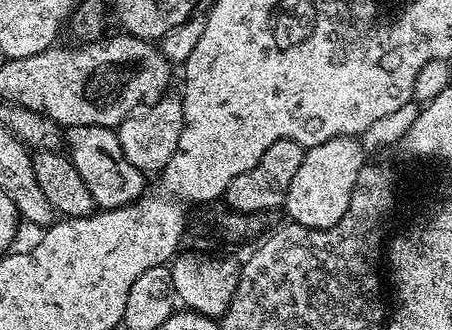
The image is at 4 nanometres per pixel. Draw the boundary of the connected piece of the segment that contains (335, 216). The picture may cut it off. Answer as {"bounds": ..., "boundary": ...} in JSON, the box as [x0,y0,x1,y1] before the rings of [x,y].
{"bounds":[285,136,364,230],"boundary":[[[338,136],[329,142],[321,142],[306,149],[297,175],[289,185],[285,212],[288,212],[292,216],[290,219],[303,230],[331,228],[341,222],[341,214],[349,210],[349,198],[364,163],[363,147],[353,136]]]}

